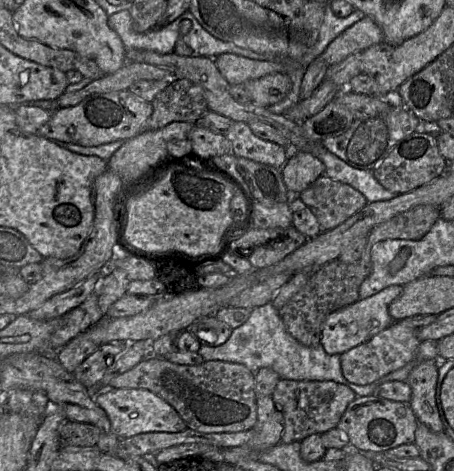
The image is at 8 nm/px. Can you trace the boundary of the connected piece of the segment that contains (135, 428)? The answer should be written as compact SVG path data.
M106 388L94 391L94 400L105 412L113 433L118 439L142 433L176 433L187 428L177 411L160 396L146 389Z

